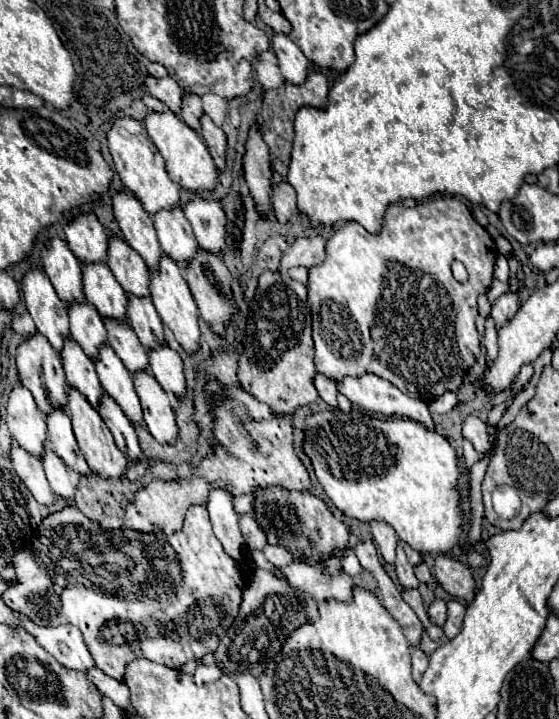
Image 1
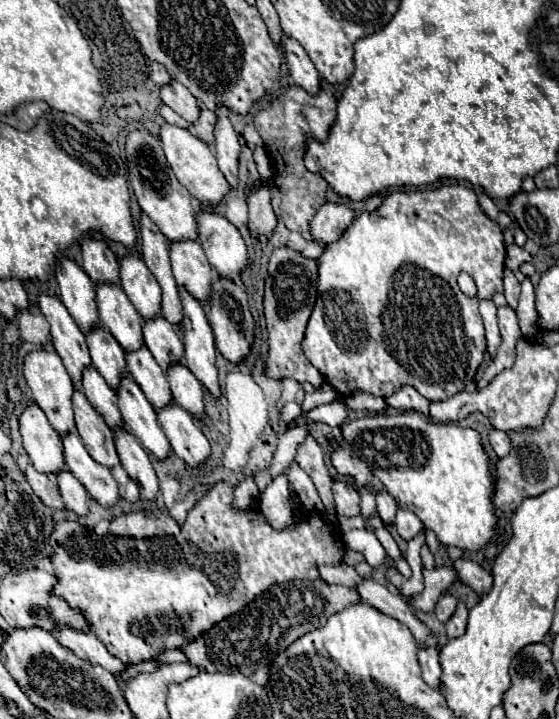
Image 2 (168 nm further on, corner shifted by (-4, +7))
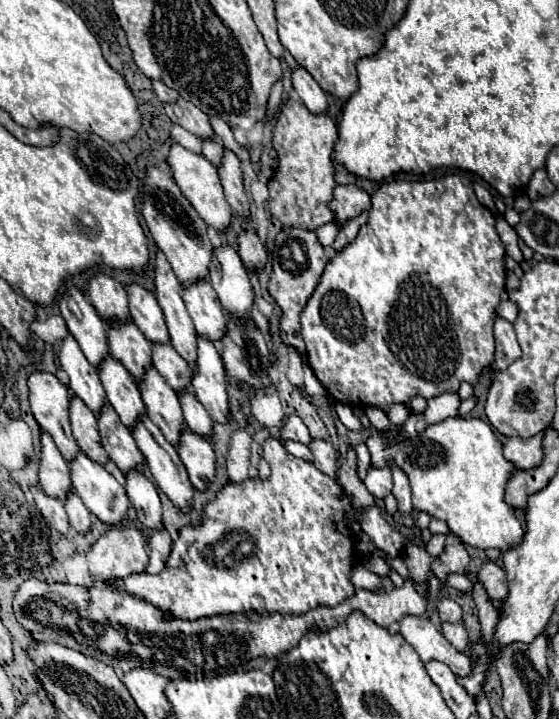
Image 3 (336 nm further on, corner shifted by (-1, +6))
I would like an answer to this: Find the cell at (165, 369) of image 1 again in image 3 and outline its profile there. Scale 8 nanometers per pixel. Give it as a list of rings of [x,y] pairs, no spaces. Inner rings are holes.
[[[182,391],[180,393],[180,405],[182,405],[182,413],[184,413],[184,423],[188,425],[188,429],[192,433],[198,435],[210,435],[212,431],[212,419],[206,413],[204,405],[190,393],[190,391]]]

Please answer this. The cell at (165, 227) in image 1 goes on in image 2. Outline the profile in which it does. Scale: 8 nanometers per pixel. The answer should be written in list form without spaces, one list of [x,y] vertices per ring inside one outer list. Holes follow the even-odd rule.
[[[199,240],[171,244],[171,264],[173,264],[173,276],[177,284],[189,296],[193,296],[201,306],[207,308],[211,298],[213,270],[207,262],[207,256]]]

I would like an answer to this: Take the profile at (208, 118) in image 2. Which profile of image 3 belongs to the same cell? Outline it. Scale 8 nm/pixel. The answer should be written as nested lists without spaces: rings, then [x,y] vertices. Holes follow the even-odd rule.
[[[206,137],[202,139],[202,155],[212,163],[212,165],[218,165],[218,161],[222,159],[222,141],[220,139],[214,139],[214,137]]]

